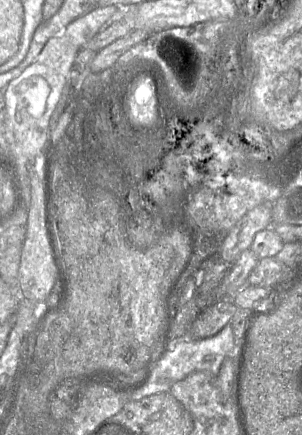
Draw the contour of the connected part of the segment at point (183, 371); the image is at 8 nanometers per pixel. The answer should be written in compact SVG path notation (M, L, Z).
M230 323L223 327L216 335L203 339L193 340L190 337L174 339L169 352L155 365L148 383L129 394L130 401L139 401L143 398L159 393L169 393L171 386L196 371L209 372L217 375L223 360L233 350L235 345L233 330Z

